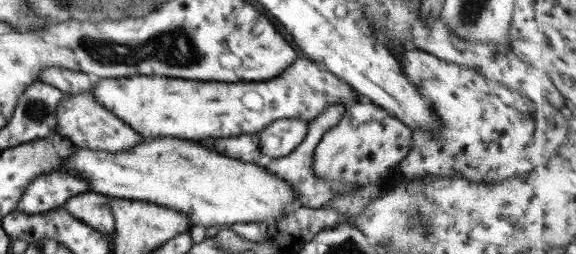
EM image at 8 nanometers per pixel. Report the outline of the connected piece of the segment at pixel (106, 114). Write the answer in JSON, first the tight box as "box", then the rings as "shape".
{"box":[56,92,142,151],"shape":[[[92,92],[67,94],[56,109],[56,119],[56,133],[80,148],[126,151],[142,141],[142,137],[137,132],[134,133],[127,123],[120,121],[115,114],[100,105]]]}

